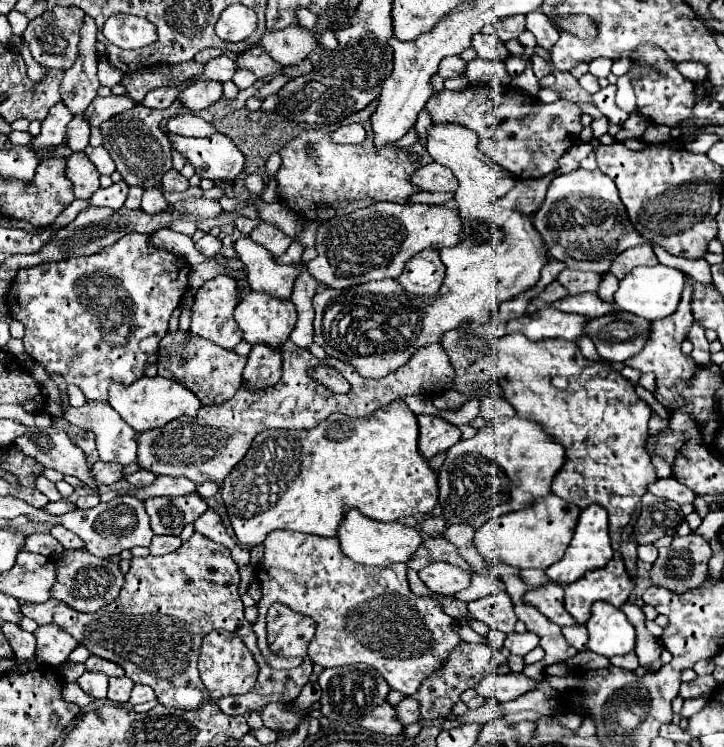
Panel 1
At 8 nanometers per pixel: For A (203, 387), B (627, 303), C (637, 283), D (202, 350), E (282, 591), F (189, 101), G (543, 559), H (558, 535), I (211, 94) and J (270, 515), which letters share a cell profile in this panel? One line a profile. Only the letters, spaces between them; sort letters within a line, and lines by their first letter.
A D
B C
E
F I
G H
J

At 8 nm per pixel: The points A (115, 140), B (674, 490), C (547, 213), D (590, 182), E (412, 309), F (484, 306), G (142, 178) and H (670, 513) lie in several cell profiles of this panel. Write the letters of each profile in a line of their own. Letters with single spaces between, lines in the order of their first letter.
A G
B
C D
E F
H

